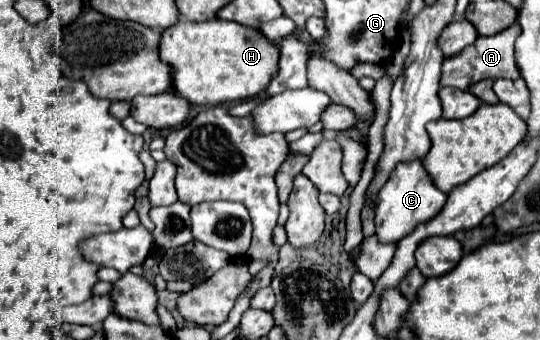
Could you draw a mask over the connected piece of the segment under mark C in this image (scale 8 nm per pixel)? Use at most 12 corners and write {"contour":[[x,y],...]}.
{"contour":[[422,160],[378,192],[376,236],[402,240],[446,204]]}

